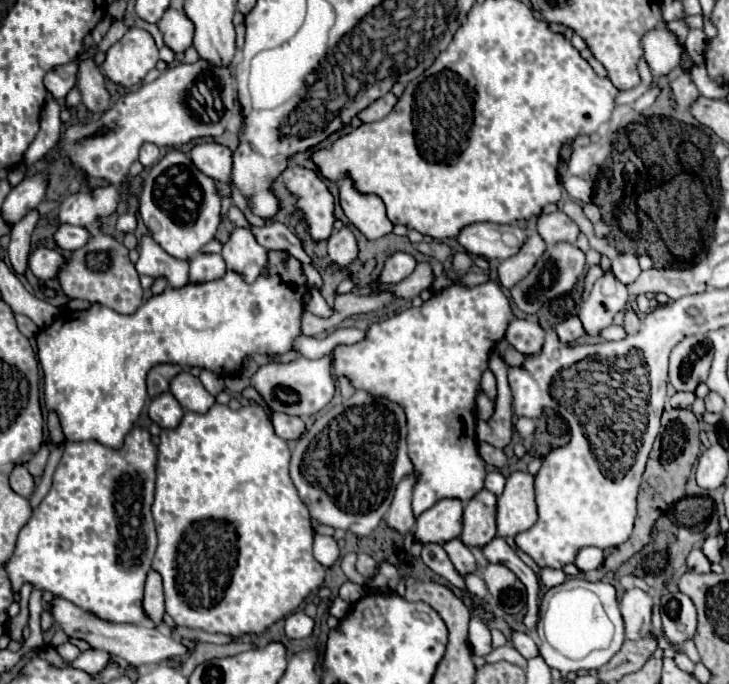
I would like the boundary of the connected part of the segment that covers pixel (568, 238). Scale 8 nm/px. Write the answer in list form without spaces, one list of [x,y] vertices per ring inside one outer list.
[[[555,210],[553,214],[541,214],[537,222],[537,232],[547,242],[547,246],[553,246],[557,242],[573,244],[581,234],[579,226],[561,210]]]

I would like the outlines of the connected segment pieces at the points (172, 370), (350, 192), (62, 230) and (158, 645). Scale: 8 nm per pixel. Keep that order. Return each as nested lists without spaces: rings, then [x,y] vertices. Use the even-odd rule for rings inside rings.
[[[161,364],[161,366],[153,366],[147,374],[147,392],[149,396],[159,396],[163,392],[169,390],[169,382],[173,376],[177,376],[183,368],[177,364]]]
[[[349,176],[339,180],[339,204],[349,222],[359,228],[369,240],[391,234],[393,224],[385,214],[385,204],[375,194],[361,194]]]
[[[61,224],[57,228],[57,232],[53,234],[53,240],[55,240],[57,248],[61,248],[65,252],[75,252],[75,250],[85,246],[85,242],[89,240],[89,232],[85,228],[81,228],[81,226]]]
[[[55,598],[53,606],[51,606],[51,614],[55,618],[55,622],[67,632],[67,636],[71,638],[81,638],[85,640],[91,648],[97,650],[105,650],[133,666],[149,666],[149,664],[161,664],[165,660],[171,658],[179,658],[187,652],[187,648],[175,640],[171,634],[149,626],[149,624],[115,624],[115,622],[105,622],[103,618],[97,618],[95,614],[89,614],[85,610],[81,610],[79,606],[75,606],[69,600],[63,598]]]

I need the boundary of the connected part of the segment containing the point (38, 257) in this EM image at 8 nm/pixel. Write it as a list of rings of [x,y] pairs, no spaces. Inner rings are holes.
[[[37,248],[35,252],[31,252],[29,256],[29,266],[33,270],[33,274],[47,282],[47,280],[55,280],[61,266],[65,264],[67,260],[57,252],[57,250],[49,250],[49,248]]]

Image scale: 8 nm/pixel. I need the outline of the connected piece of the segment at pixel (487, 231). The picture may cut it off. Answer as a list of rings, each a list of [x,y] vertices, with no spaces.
[[[477,222],[465,226],[457,234],[457,242],[475,256],[483,256],[487,260],[505,260],[517,254],[527,240],[527,230],[491,222]]]

